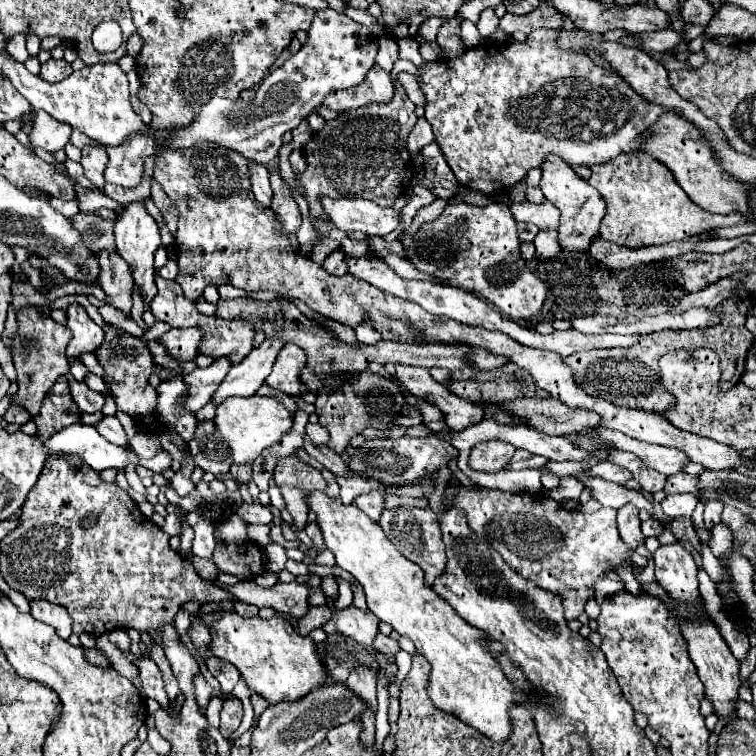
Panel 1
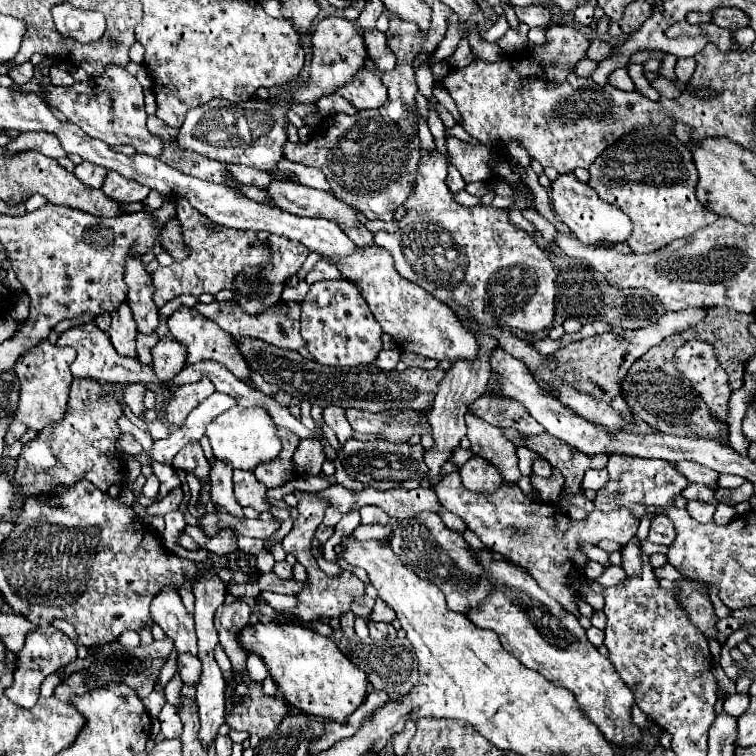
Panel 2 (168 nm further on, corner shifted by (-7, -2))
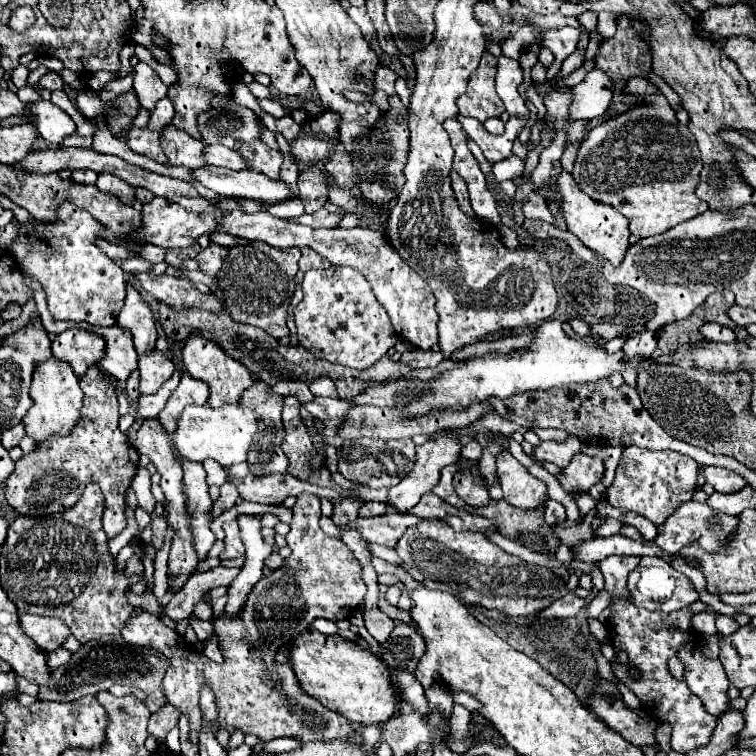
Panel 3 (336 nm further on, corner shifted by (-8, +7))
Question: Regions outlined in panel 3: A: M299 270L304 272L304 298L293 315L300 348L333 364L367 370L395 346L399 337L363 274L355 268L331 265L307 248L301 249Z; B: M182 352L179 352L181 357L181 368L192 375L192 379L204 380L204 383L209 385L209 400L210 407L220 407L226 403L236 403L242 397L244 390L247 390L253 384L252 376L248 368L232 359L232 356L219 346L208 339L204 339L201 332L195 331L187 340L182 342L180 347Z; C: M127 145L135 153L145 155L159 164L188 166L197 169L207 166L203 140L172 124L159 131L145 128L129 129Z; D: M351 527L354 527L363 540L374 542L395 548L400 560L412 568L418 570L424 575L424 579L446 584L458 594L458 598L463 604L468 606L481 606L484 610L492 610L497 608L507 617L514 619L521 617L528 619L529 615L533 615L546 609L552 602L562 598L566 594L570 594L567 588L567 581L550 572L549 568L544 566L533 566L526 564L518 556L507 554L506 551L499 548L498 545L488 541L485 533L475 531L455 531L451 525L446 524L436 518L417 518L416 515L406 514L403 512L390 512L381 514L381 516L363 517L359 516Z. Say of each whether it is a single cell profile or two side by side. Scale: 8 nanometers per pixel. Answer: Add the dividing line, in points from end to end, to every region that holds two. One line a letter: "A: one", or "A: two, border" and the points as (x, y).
A: two, border (331, 265), (324, 268), (308, 269), (304, 273)
B: one
C: two, border (163, 130), (159, 137), (159, 147), (167, 163)
D: two, border (420, 518), (402, 533), (395, 547)

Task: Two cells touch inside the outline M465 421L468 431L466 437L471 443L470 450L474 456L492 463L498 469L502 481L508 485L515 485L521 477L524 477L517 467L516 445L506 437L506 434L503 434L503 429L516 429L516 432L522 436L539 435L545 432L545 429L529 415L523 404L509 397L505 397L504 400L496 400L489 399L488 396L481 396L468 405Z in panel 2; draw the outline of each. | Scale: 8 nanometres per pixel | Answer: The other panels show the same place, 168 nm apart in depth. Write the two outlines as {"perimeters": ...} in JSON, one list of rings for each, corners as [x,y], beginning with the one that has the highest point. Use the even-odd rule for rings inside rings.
{"perimeters":[[[[488,396],[478,397],[468,405],[468,413],[480,417],[489,425],[498,429],[512,428],[516,432],[525,435],[539,435],[545,432],[542,425],[539,425],[524,405],[515,399],[505,397],[504,400],[489,399]]],[[[471,413],[466,414],[465,421],[468,431],[466,437],[471,443],[470,450],[474,456],[492,463],[498,469],[502,481],[508,485],[515,485],[524,477],[517,467],[516,445],[503,434],[503,430]]]]}

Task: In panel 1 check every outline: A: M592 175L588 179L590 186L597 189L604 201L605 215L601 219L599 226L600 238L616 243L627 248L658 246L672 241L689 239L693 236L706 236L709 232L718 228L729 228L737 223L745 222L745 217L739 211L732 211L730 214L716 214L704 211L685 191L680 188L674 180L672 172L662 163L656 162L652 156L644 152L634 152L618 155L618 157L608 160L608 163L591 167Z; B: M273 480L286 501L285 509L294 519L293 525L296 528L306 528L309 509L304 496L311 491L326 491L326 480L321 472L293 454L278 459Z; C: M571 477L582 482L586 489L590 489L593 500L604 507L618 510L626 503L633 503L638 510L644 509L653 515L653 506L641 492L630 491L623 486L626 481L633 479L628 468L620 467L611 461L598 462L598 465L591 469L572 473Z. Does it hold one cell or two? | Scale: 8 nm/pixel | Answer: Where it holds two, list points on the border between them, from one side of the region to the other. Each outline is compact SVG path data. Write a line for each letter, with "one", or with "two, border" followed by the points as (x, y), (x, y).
A: one
B: one
C: two, border (590, 469), (592, 473), (612, 480), (622, 486)

